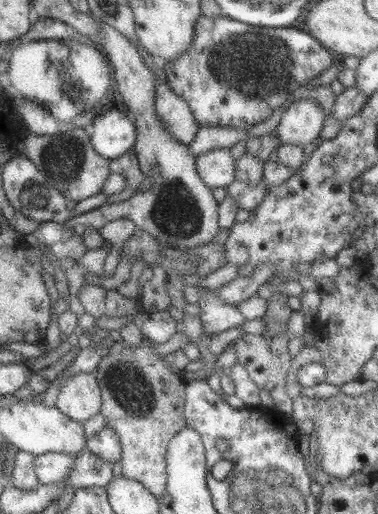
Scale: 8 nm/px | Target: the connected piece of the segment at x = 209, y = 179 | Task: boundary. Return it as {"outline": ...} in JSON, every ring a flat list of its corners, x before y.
{"outline":[[230,148,212,149,196,156,197,174,212,189,226,188,236,180,236,162]]}

